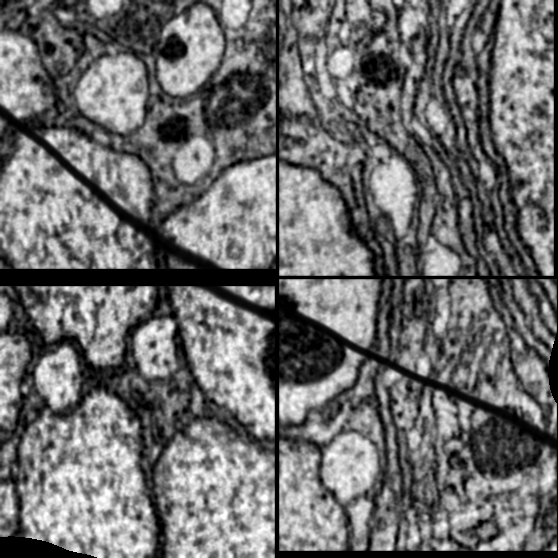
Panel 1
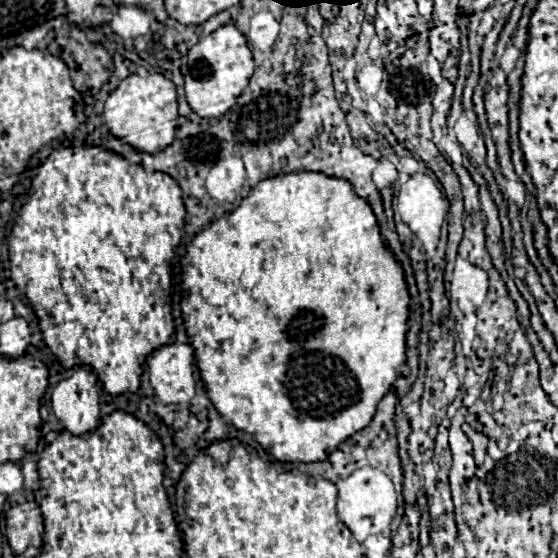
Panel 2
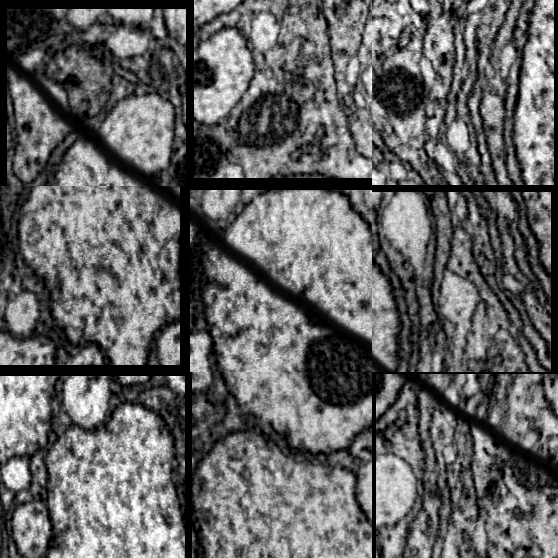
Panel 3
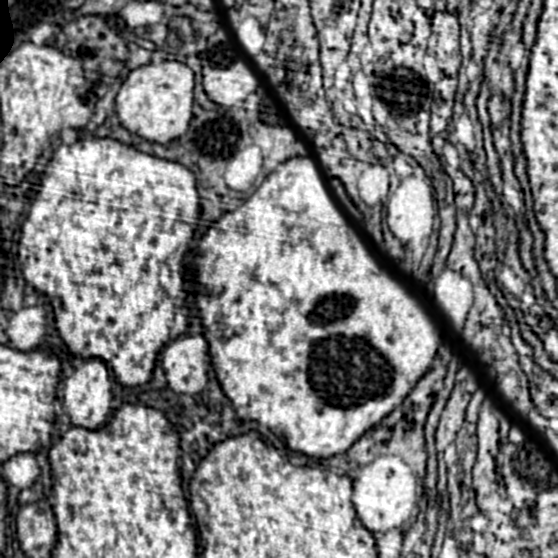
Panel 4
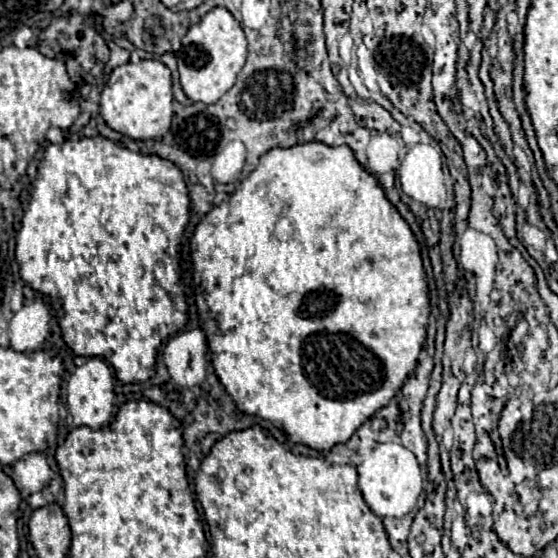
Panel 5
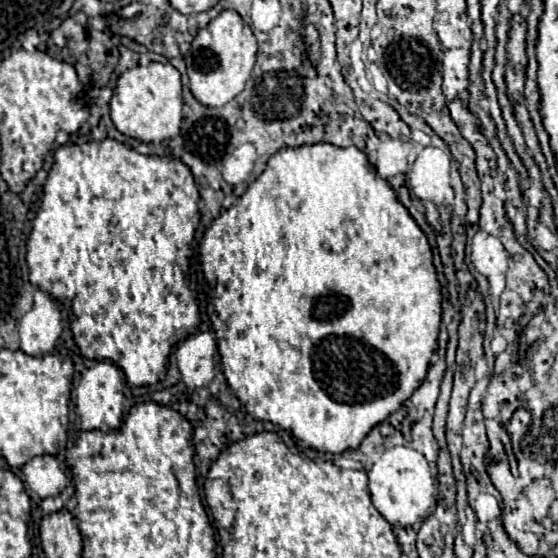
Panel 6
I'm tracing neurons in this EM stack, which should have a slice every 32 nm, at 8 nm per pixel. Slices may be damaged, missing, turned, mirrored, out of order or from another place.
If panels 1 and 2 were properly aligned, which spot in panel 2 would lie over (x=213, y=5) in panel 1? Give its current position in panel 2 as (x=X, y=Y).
(x=241, y=29)

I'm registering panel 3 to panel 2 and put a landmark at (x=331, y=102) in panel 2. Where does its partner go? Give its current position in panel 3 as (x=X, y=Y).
(x=332, y=104)

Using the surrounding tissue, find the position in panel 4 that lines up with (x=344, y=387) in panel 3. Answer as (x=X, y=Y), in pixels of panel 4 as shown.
(x=345, y=388)

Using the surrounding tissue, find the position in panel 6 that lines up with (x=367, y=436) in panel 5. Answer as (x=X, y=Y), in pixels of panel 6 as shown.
(x=376, y=440)

